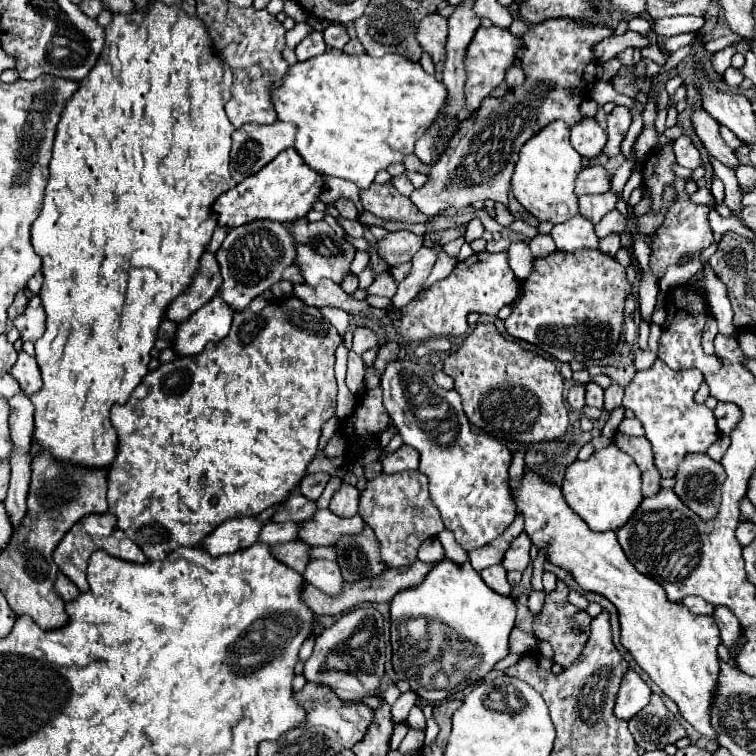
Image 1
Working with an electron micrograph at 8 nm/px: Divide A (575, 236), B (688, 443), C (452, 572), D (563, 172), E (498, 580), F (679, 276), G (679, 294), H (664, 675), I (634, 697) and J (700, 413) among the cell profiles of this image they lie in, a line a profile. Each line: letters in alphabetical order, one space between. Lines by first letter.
A
B J
C
D
E
F
G
H
I

